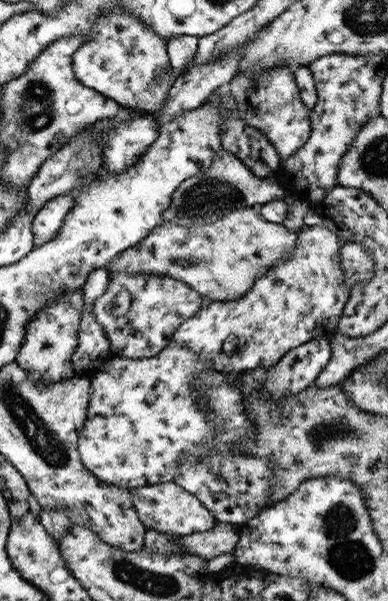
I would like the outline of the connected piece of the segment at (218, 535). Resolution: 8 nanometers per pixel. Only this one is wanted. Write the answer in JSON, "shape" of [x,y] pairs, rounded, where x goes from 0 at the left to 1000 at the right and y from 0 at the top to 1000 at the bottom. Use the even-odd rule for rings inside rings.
{"shape":[[[557,870],[541,882],[510,884],[456,899],[456,907],[485,922],[515,925],[528,932],[601,918],[626,902],[608,887],[611,874]]]}

